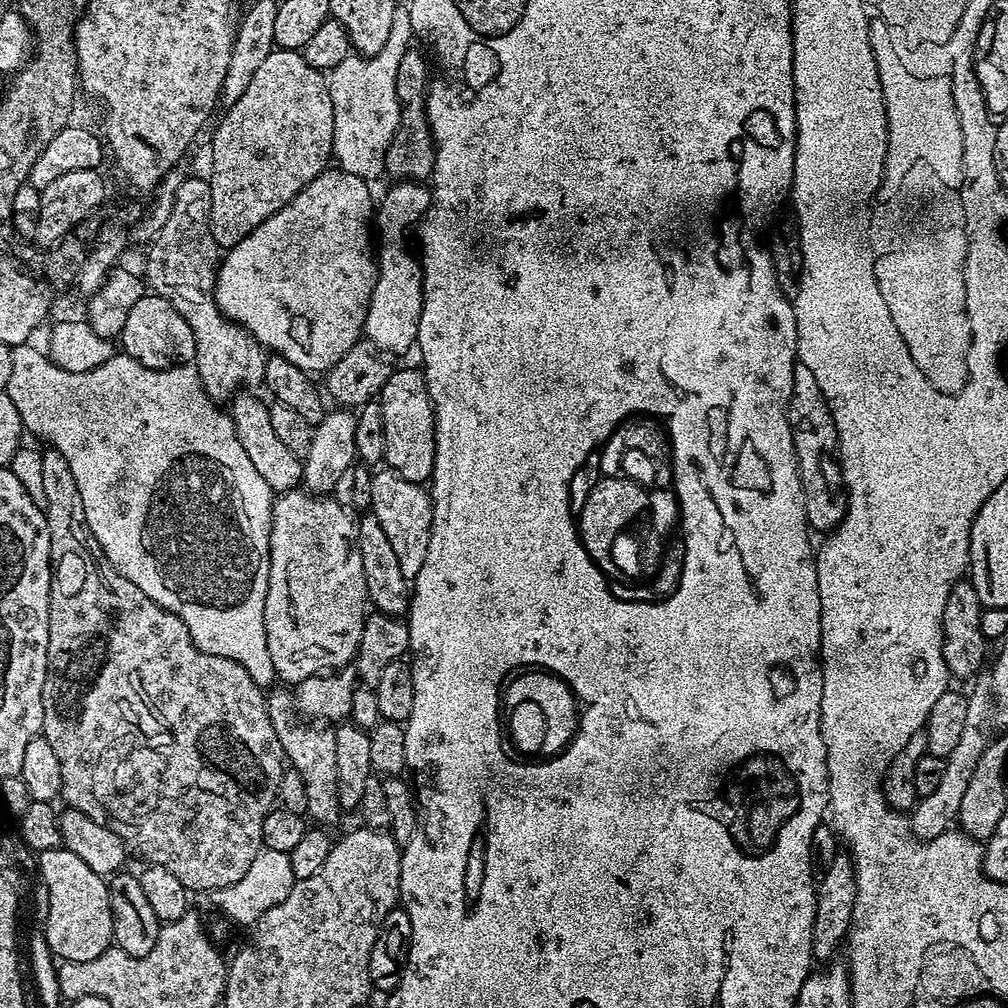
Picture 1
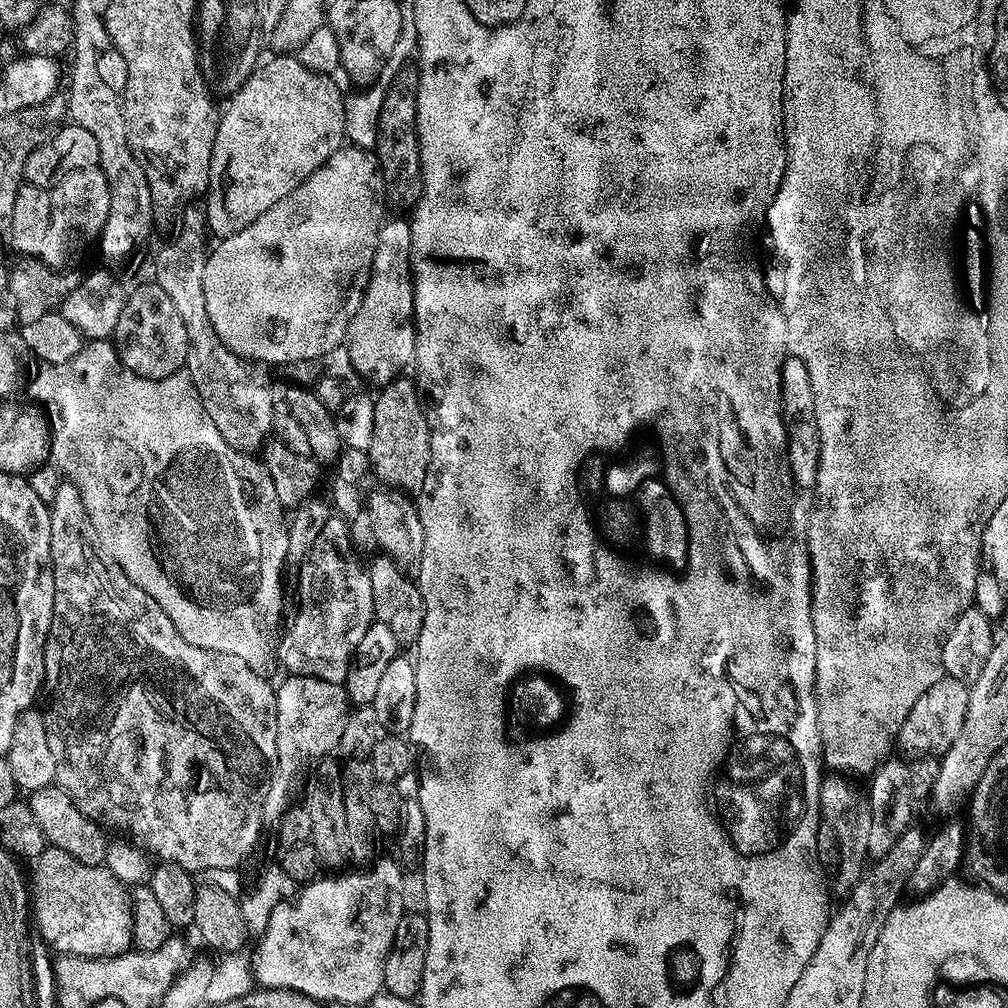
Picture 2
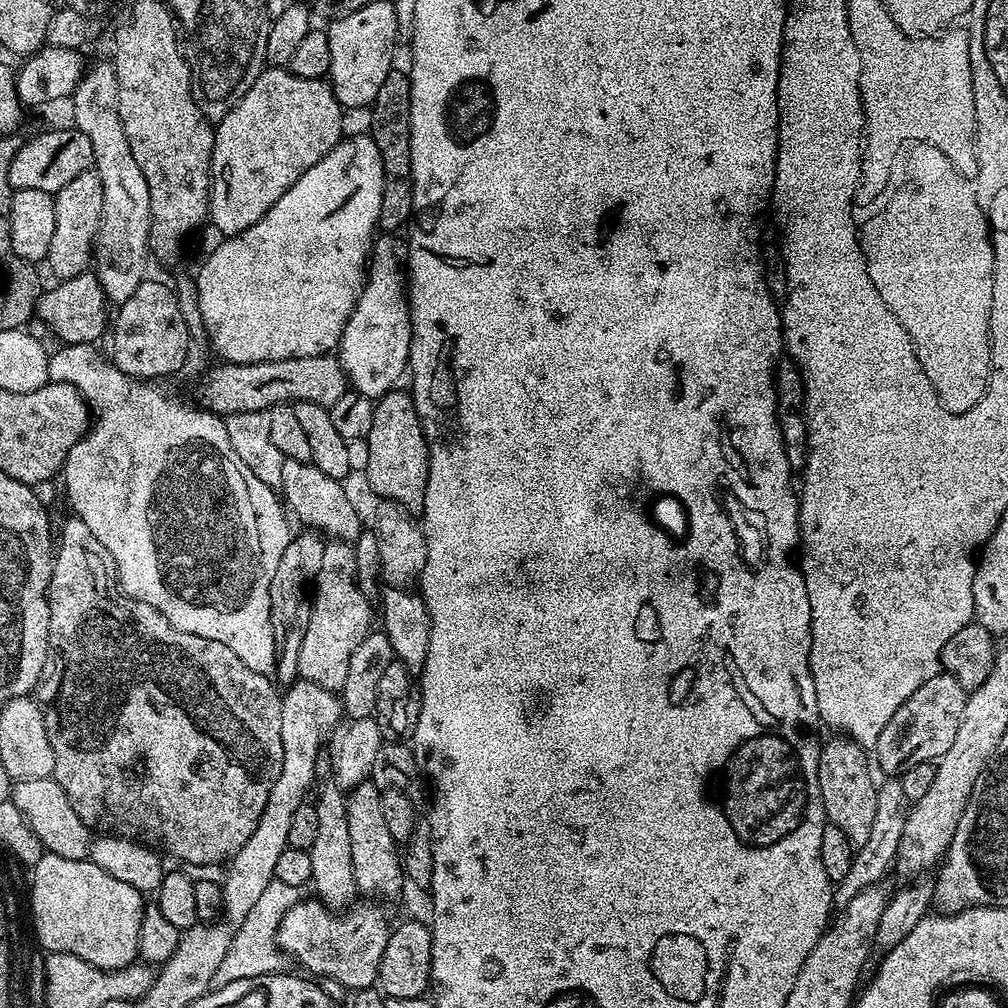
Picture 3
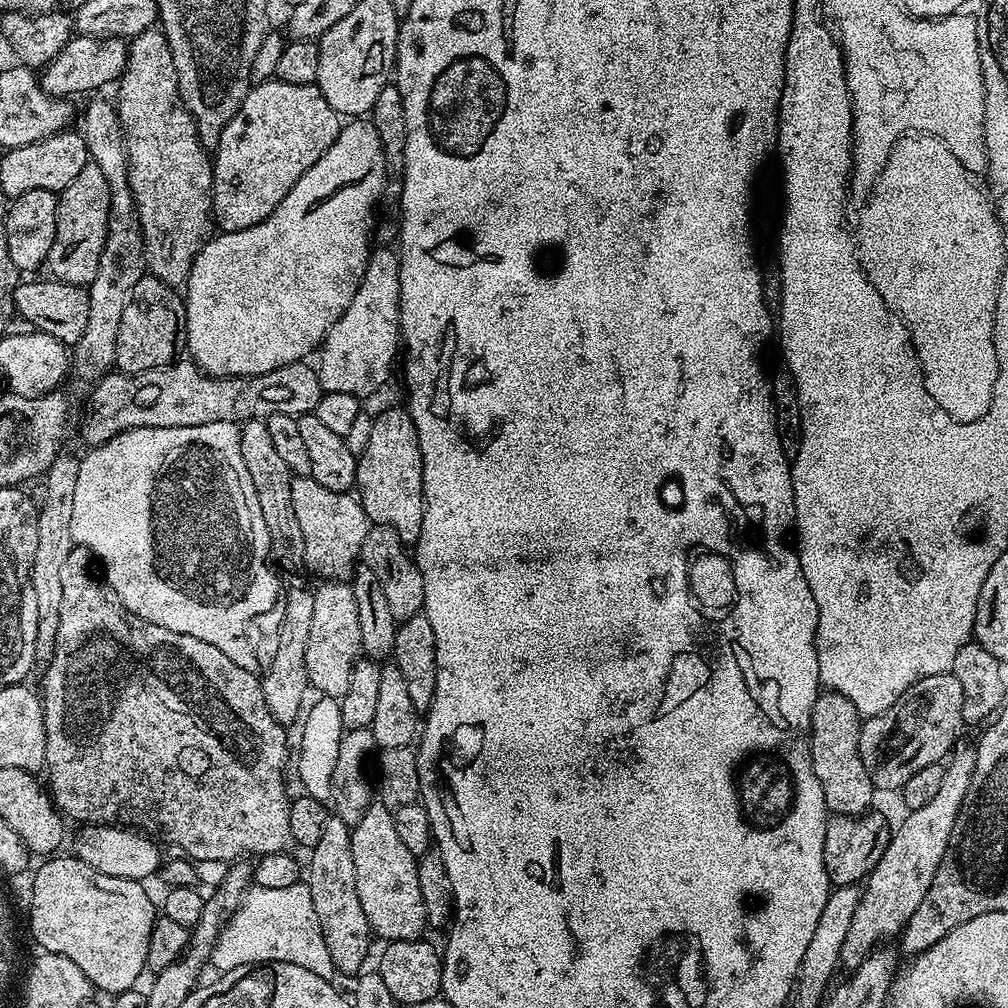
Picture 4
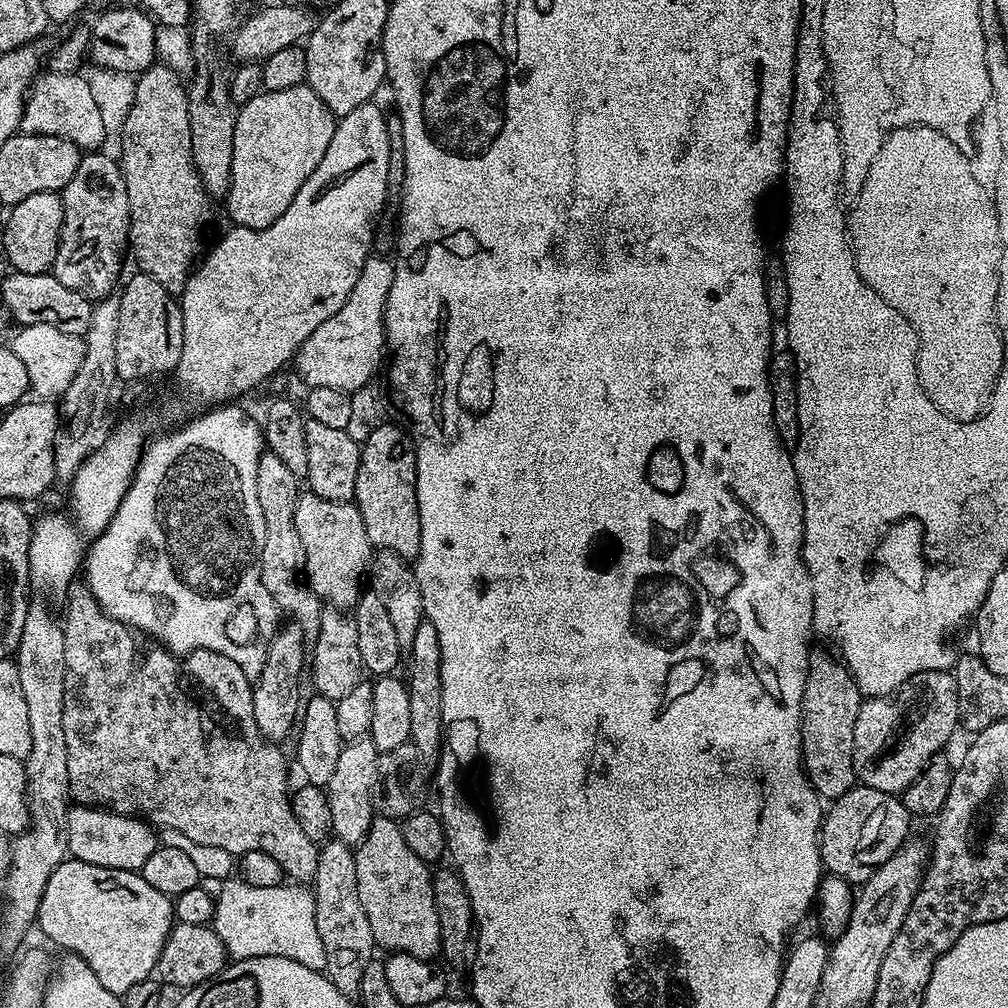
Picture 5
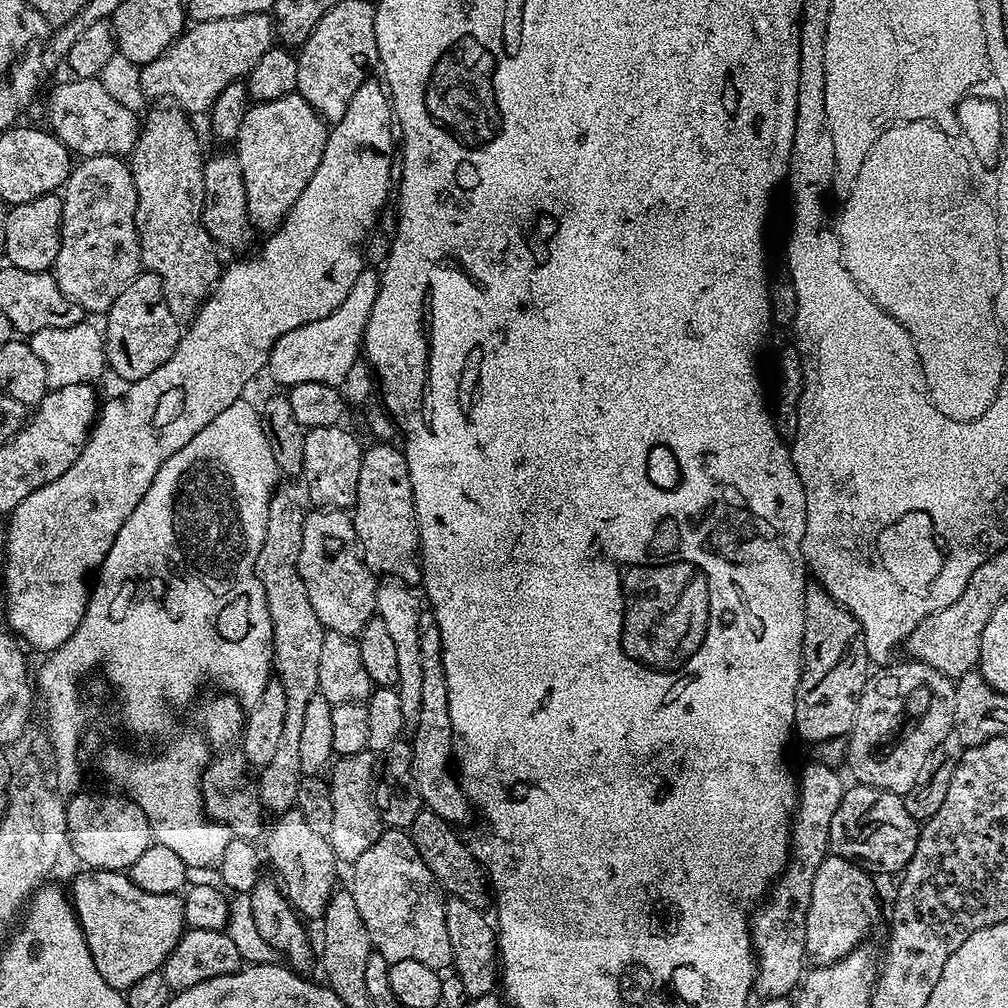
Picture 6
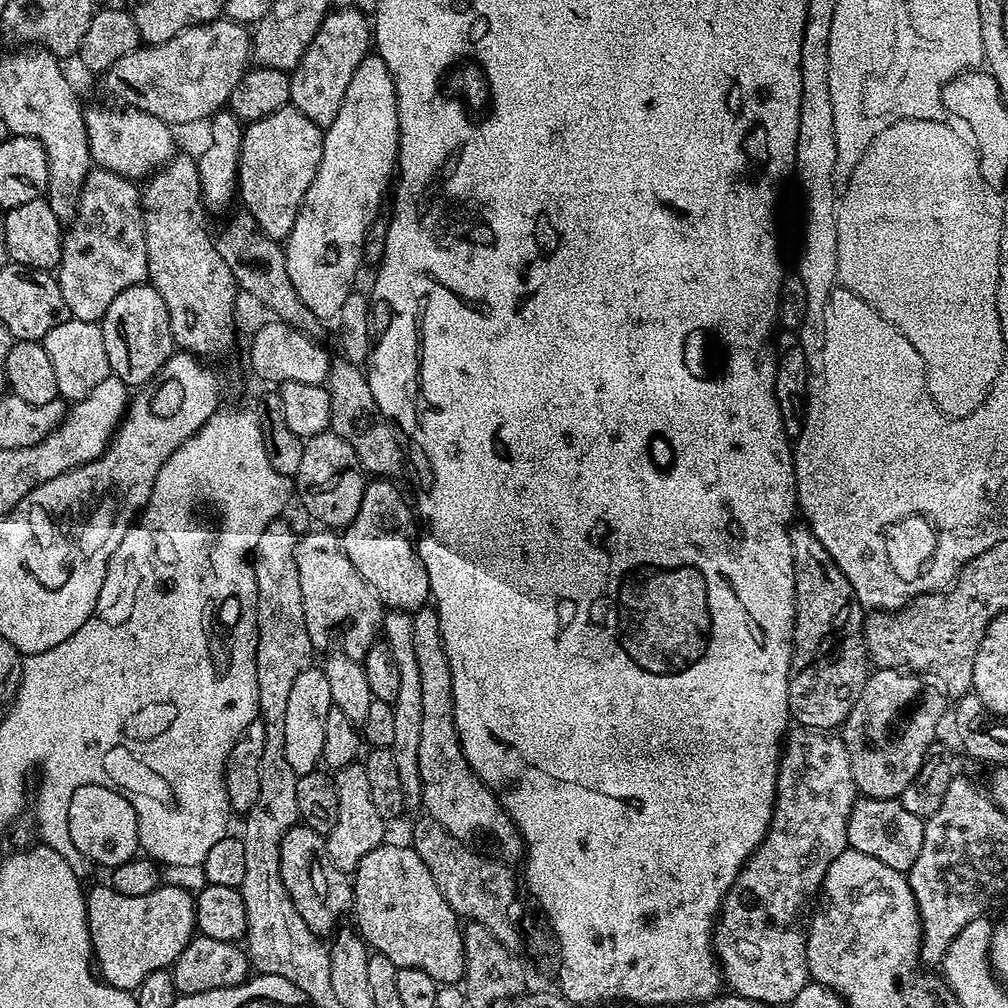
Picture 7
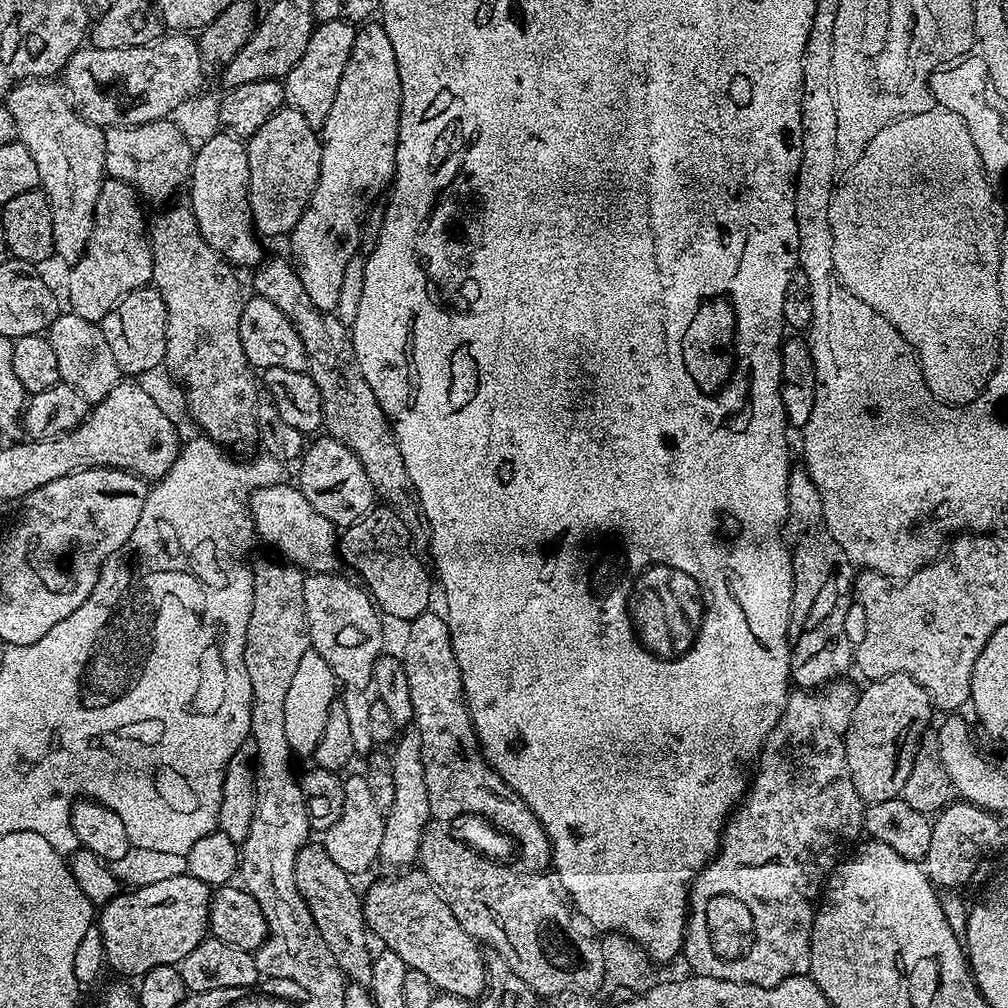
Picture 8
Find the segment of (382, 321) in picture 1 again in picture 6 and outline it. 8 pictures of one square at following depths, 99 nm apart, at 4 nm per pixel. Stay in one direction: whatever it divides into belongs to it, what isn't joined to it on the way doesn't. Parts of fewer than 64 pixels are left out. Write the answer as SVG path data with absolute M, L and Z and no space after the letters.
M360 272L358 278L354 278L350 294L346 294L346 302L342 302L342 306L338 306L334 314L326 314L326 318L318 318L318 322L298 326L298 330L290 330L282 338L278 338L278 342L274 342L268 359L267 375L272 375L283 386L302 382L339 386L356 360L361 359L364 331L368 325L370 310L374 310L374 298L378 298L379 293L380 272Z

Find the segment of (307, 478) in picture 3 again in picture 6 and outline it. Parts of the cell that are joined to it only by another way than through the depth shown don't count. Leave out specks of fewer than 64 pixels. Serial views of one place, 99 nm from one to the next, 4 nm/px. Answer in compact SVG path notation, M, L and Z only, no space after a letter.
M312 510L305 515L296 569L306 586L310 606L314 606L314 614L325 630L356 638L376 616L378 580L364 565L364 557L358 551L352 517L347 511Z

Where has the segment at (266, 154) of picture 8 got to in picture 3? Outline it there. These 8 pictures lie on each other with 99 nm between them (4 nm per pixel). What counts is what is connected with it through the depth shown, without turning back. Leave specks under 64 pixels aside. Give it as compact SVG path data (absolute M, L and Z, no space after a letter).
M272 66L261 72L259 78L254 82L254 86L250 86L250 90L246 90L246 94L242 94L239 102L219 120L214 128L216 137L212 151L212 187L208 194L208 211L210 224L213 224L221 232L219 235L224 238L236 236L242 230L254 226L254 222L258 222L258 218L262 218L266 214L266 210L270 210L270 206L274 206L274 202L278 202L278 198L282 198L282 194L286 194L286 190L290 190L290 186L294 186L294 182L298 182L298 178L302 178L302 174L306 174L306 170L310 170L310 166L314 166L323 156L330 154L330 150L334 150L334 146L339 144L345 135L343 115L345 116L345 113L342 111L340 103L336 101L336 96L332 93L332 85L327 79L298 78L284 66Z

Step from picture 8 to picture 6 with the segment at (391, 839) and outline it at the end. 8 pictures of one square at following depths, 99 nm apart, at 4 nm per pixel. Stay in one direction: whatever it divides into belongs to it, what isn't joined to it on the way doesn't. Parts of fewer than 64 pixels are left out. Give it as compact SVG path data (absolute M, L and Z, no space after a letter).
M384 578L376 585L376 616L387 627L391 640L395 643L398 658L398 680L395 685L398 703L402 708L405 725L415 726L418 714L422 714L422 650L418 647L418 622L422 605L416 601L411 587L403 580Z

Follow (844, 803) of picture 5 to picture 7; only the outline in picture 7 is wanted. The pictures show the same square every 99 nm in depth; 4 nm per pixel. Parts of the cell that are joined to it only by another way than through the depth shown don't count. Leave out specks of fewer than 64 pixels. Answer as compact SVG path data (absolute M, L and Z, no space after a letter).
M865 796L857 799L850 810L848 819L848 846L862 854L870 854L870 858L878 858L878 862L886 862L894 870L907 874L922 851L922 834L924 820L918 814L910 814L899 799L883 800Z

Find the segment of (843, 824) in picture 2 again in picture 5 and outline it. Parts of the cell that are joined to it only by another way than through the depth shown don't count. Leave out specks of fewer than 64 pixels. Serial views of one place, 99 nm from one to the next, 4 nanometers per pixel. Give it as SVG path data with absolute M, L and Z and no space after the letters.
M813 655L809 659L800 707L800 746L804 770L816 795L828 802L857 787L852 755L854 722L858 722L858 710L862 703L860 687L854 682L850 670L835 655L832 656Z

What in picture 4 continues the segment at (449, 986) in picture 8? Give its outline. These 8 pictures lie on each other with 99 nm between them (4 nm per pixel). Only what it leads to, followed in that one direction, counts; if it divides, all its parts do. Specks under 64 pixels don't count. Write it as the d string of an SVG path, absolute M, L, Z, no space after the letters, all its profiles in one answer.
M379 802L372 803L358 818L358 822L351 825L352 853L354 854L354 878L358 881L358 898L362 902L362 911L366 913L368 924L381 941L418 940L425 935L424 928L429 927L426 906L422 902L422 886L418 886L418 857L406 850L405 844L398 839L398 830L394 826L393 809Z

